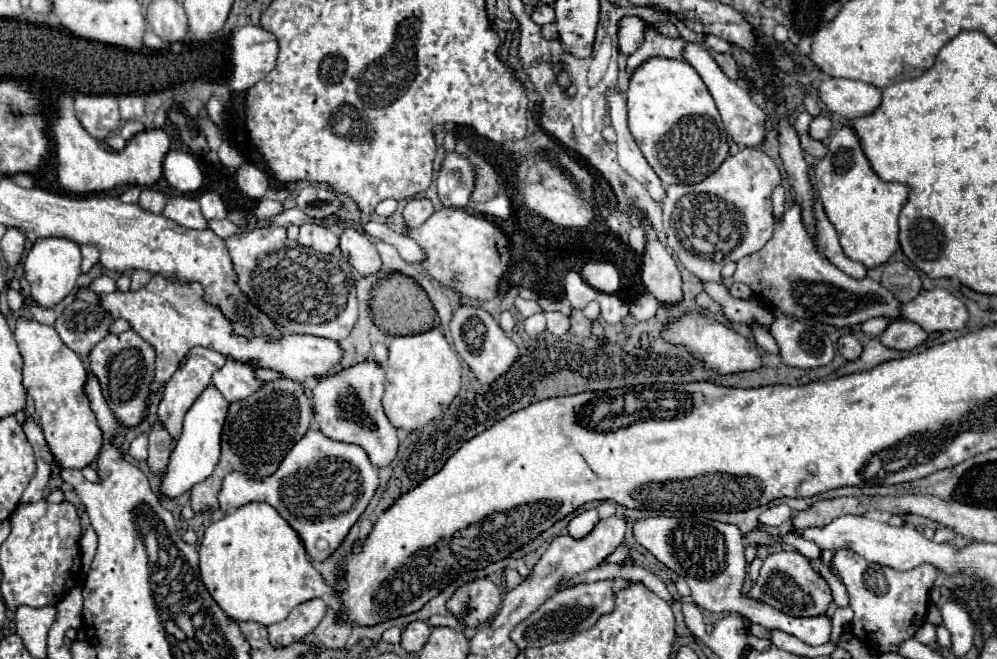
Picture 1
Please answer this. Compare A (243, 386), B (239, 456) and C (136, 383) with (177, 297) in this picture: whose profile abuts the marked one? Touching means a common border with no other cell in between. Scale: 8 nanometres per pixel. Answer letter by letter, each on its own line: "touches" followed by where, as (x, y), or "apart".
A: touches (237, 361)
B: touches (293, 380)
C: touches (155, 355)

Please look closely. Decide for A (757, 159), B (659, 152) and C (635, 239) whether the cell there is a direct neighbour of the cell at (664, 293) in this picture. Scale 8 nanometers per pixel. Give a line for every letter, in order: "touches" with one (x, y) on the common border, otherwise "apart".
A: touches (674, 255)
B: apart
C: touches (644, 237)

